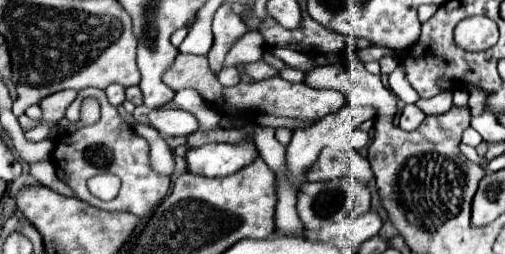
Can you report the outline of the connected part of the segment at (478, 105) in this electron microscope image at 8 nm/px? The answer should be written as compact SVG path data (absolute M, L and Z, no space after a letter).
M464 85L469 89L469 107L471 107L471 115L477 117L481 111L483 111L483 101L485 101L485 95L481 95L481 91L473 91L473 85Z

